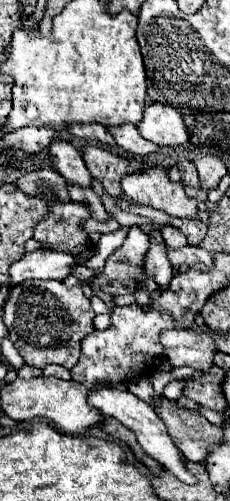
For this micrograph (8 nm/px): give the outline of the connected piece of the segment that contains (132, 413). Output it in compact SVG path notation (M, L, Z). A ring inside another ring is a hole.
M108 388L92 390L88 402L90 402L94 408L102 410L106 416L112 416L112 418L120 420L124 426L128 426L128 428L136 434L140 446L142 446L154 460L158 460L166 470L170 470L176 478L180 478L180 480L186 482L186 484L196 484L196 478L194 478L194 476L188 472L188 468L186 468L184 456L180 456L180 450L176 448L176 444L172 444L172 438L170 438L168 430L164 428L160 416L156 416L156 412L154 412L154 408L152 408L150 404L146 404L146 402L140 400L140 398L136 398L136 396L130 394L128 390L108 390Z

